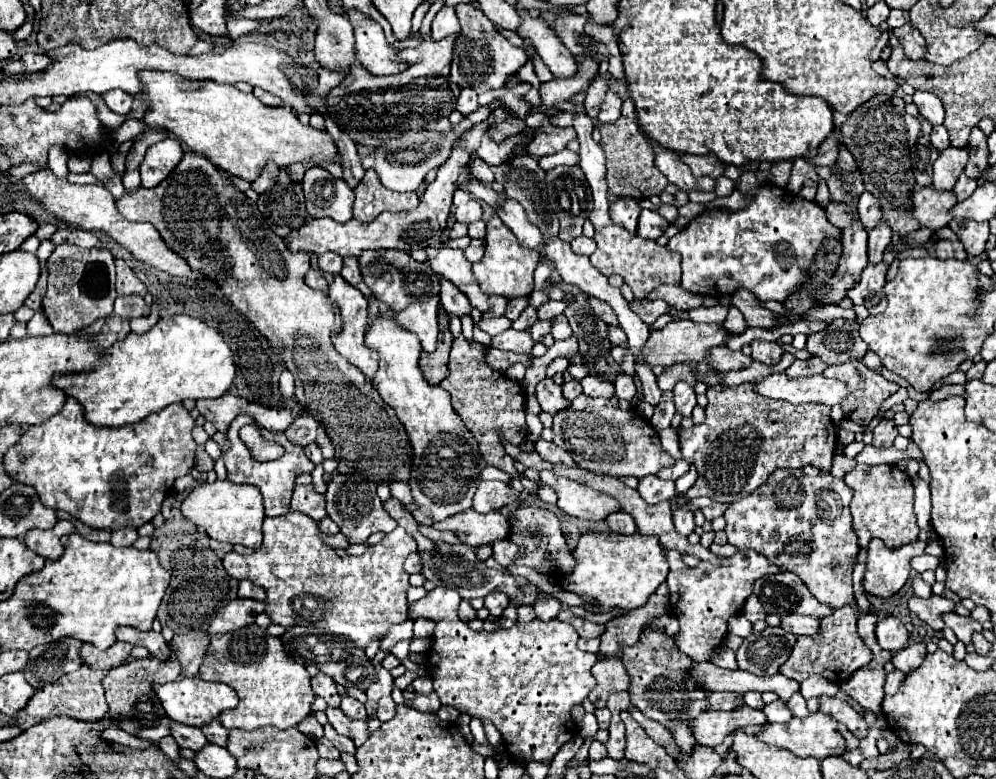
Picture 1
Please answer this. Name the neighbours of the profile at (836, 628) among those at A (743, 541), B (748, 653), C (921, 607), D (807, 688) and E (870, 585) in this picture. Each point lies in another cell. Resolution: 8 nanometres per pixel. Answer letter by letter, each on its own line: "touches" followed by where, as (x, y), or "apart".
A: touches (843, 605)
B: touches (789, 653)
C: apart
D: touches (821, 676)
E: apart

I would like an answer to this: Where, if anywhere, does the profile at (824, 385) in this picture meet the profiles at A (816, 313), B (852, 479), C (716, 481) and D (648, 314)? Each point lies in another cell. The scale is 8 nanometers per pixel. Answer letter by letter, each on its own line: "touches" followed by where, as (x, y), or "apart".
A: apart
B: apart
C: touches (786, 400)
D: apart

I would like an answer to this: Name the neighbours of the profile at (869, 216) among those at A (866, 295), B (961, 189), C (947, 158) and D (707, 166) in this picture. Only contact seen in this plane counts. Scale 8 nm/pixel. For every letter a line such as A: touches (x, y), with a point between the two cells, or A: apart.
A: apart
B: apart
C: apart
D: apart

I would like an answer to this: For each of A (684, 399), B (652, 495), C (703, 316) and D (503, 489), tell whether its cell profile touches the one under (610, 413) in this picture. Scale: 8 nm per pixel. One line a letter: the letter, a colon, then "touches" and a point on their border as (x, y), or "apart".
A: apart
B: touches (647, 475)
C: apart
D: apart

